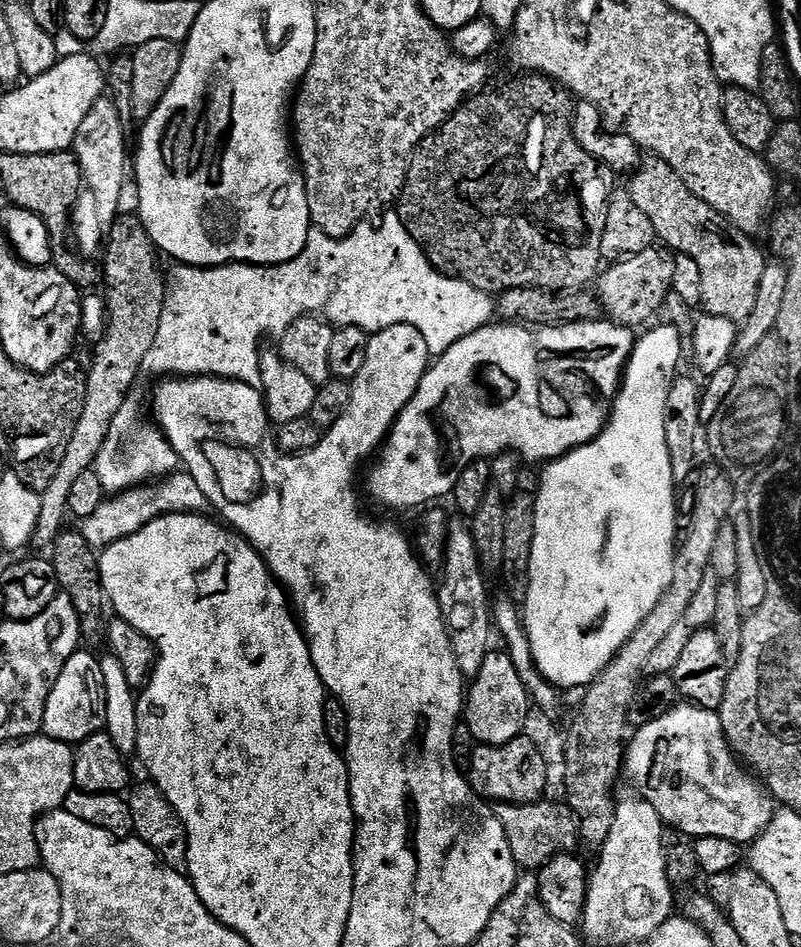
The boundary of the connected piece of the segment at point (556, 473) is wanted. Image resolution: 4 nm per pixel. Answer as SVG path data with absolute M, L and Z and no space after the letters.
M664 322L661 328L648 332L635 341L631 356L624 366L620 387L612 401L610 419L604 429L589 442L573 452L568 452L558 460L553 460L548 468L538 476L538 487L534 493L536 501L536 517L534 518L534 546L530 554L530 574L528 575L528 595L526 611L523 613L524 628L530 638L530 650L534 654L536 669L548 679L549 684L557 689L580 688L592 683L606 670L606 666L622 650L622 646L638 630L638 626L654 610L658 598L666 592L674 578L674 566L678 563L678 544L676 548L676 490L677 483L672 481L670 452L667 450L665 431L665 411L667 395L670 394L672 383L678 376L676 367L680 364L680 343L682 337L675 325Z

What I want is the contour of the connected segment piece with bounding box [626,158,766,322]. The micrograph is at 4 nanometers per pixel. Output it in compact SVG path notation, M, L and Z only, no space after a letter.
M645 159L631 173L630 179L632 181L626 184L626 191L634 198L634 206L638 206L638 210L650 218L657 241L673 253L689 256L698 266L702 278L703 311L735 322L750 318L750 310L754 310L754 298L758 294L758 282L762 282L762 270L766 263L766 257L752 241L755 239L741 239L723 216L719 216L710 205L702 202L702 198L688 189L686 182L678 178L665 160Z

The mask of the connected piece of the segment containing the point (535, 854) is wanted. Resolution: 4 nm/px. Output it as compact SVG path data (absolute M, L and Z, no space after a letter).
M541 798L534 804L500 804L495 814L502 830L506 830L510 850L521 869L539 870L556 856L577 851L578 821L563 803L551 804L548 798Z

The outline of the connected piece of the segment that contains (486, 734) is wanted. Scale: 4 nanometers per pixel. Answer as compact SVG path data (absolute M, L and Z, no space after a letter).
M503 650L489 651L482 662L482 670L471 677L462 709L463 727L464 724L468 727L468 732L476 739L477 745L502 746L525 731L528 708L530 709L528 687L522 678L518 678L518 670L514 670L514 662L510 662L508 653Z

